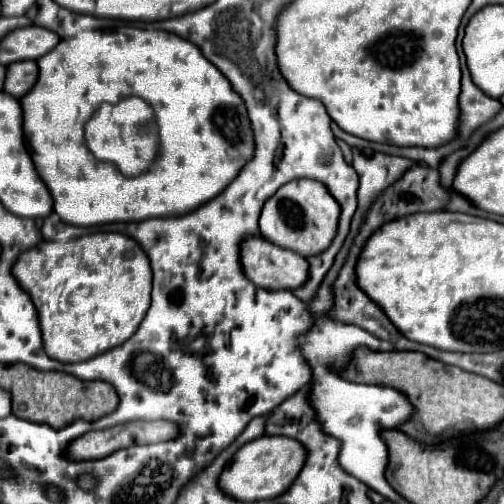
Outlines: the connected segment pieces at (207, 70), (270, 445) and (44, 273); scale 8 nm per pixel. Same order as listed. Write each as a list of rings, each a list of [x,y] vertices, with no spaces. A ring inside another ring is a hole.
[[[117,28],[113,32],[93,30],[93,32],[85,32],[81,36],[73,36],[73,38],[61,40],[61,44],[57,44],[57,48],[53,52],[45,54],[37,64],[39,64],[39,80],[33,86],[33,90],[21,98],[21,106],[23,106],[23,134],[25,134],[25,142],[29,144],[35,168],[37,168],[41,180],[47,184],[47,188],[49,188],[49,192],[53,196],[53,210],[67,224],[73,224],[73,226],[95,226],[95,224],[107,224],[107,222],[141,222],[141,220],[149,220],[149,218],[183,216],[183,212],[193,212],[201,204],[205,204],[205,202],[213,200],[215,196],[219,196],[237,178],[241,168],[255,154],[253,128],[251,128],[251,120],[249,120],[245,102],[233,90],[233,86],[229,86],[229,80],[219,72],[219,68],[209,64],[209,60],[205,60],[205,56],[201,56],[201,50],[195,44],[191,44],[189,40],[179,38],[177,34],[163,32],[163,30],[143,30],[143,28]],[[129,96],[137,96],[137,98],[145,100],[153,108],[153,120],[157,124],[157,134],[159,134],[159,154],[153,160],[153,164],[139,176],[123,176],[119,172],[119,168],[115,168],[115,164],[97,160],[91,154],[91,150],[87,148],[87,142],[85,142],[85,136],[83,136],[85,134],[85,122],[93,116],[93,112],[101,104],[105,104],[105,102],[117,104],[119,100],[129,98]]]
[[[261,436],[237,450],[235,458],[223,470],[219,482],[221,488],[235,500],[255,502],[265,498],[277,498],[291,488],[293,480],[303,470],[305,460],[307,460],[307,448],[303,448],[299,440],[285,436]]]
[[[107,232],[69,240],[43,238],[39,246],[17,258],[13,276],[31,296],[39,312],[47,356],[63,364],[85,362],[127,342],[151,304],[153,272],[149,258],[143,248],[125,234]]]

